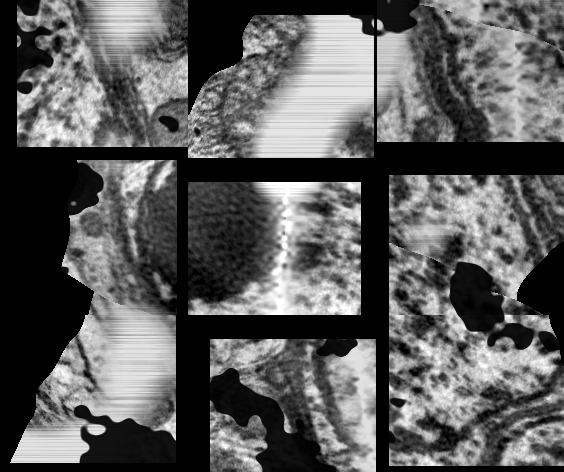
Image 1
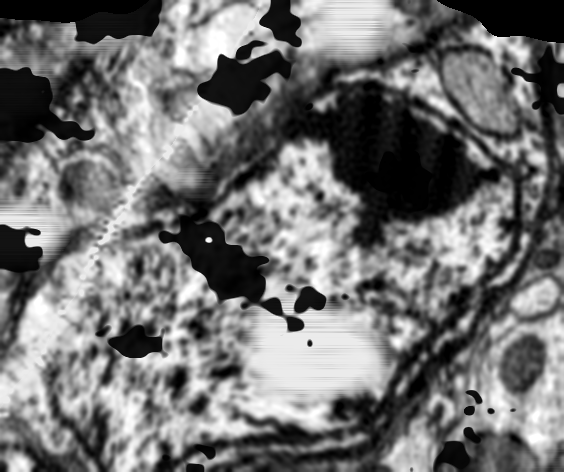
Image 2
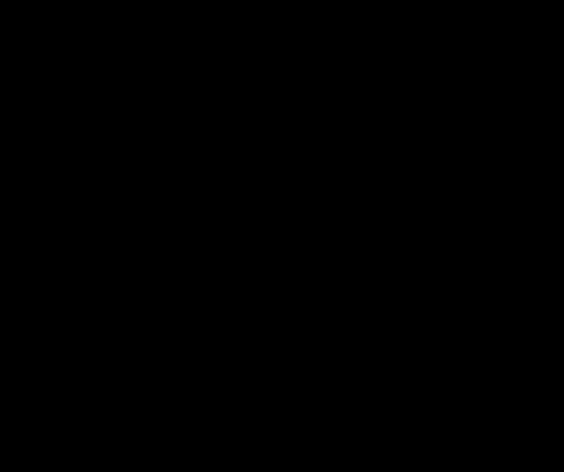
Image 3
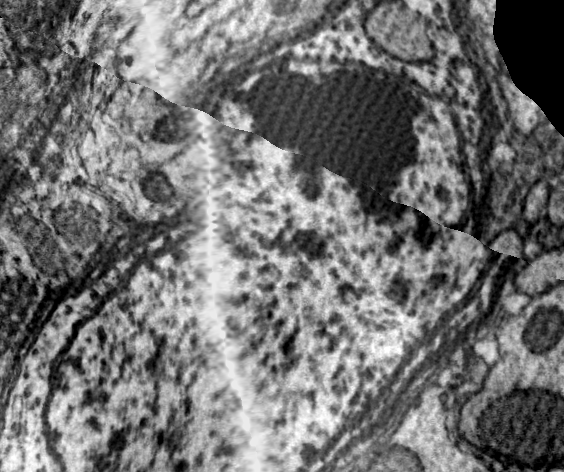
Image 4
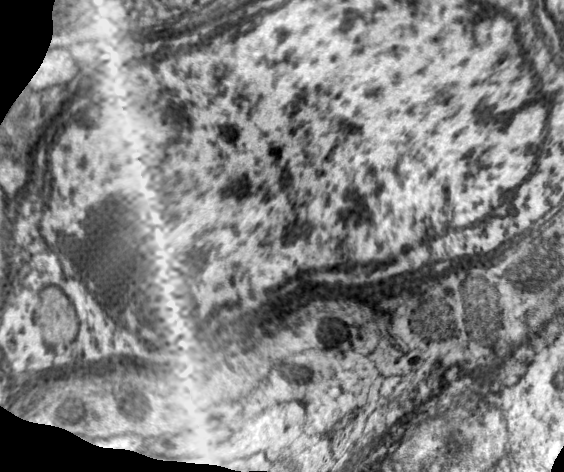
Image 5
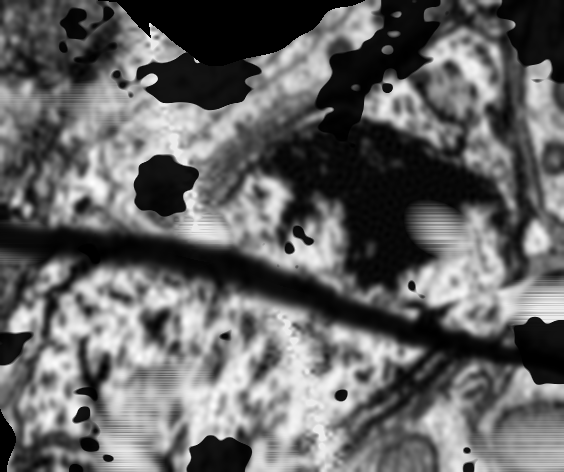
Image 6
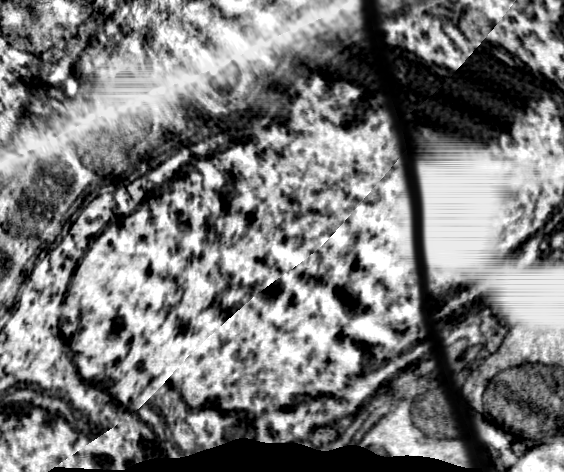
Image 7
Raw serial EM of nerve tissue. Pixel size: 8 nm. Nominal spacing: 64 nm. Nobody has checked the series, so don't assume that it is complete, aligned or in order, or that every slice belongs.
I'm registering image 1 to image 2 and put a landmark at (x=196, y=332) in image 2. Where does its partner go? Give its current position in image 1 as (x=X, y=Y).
(x=433, y=289)

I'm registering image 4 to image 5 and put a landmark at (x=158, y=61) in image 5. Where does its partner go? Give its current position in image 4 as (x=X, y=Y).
(x=428, y=331)

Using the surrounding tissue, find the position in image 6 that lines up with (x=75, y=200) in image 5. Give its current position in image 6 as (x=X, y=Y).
(x=473, y=239)

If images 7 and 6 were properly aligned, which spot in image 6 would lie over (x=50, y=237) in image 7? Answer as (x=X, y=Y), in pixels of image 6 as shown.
(x=13, y=293)

